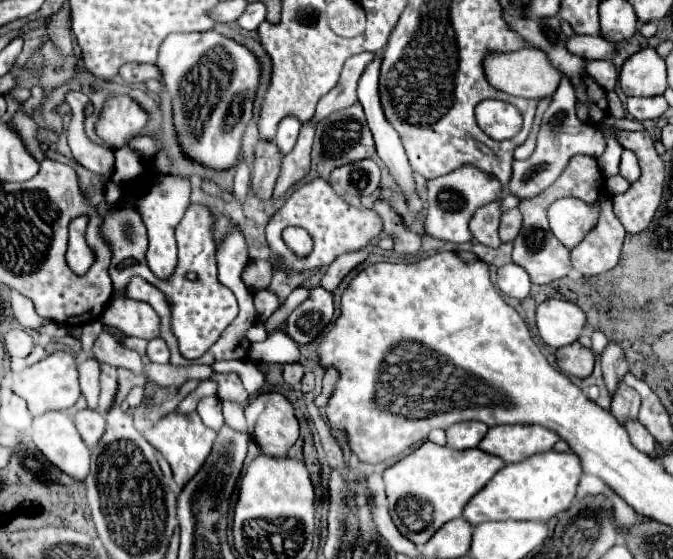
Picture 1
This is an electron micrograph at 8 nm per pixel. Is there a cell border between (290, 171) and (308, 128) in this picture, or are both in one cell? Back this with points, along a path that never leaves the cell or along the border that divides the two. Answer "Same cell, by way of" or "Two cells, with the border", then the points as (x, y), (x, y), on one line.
Same cell, by way of (289, 159), (294, 155)

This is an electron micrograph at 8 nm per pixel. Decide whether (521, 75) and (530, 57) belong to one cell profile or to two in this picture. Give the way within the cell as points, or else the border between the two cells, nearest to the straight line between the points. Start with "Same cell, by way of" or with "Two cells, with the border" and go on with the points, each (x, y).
Same cell, by way of (528, 67)

